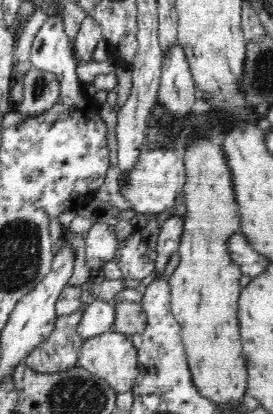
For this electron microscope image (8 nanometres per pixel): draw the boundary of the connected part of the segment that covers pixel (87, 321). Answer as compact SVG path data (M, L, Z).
M97 299L89 303L82 311L78 333L84 340L87 340L103 332L113 331L113 324L115 324L113 302Z

